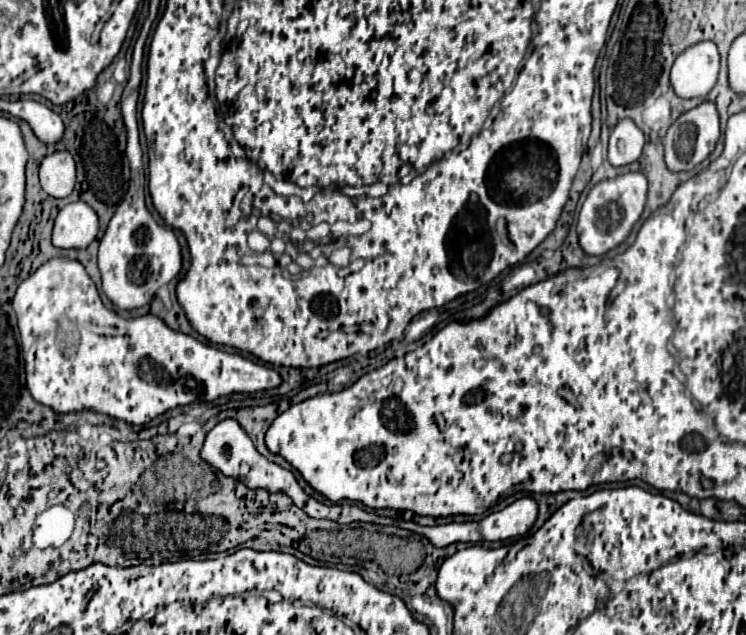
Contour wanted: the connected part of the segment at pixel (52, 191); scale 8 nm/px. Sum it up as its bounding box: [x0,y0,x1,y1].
[40,152,76,198]

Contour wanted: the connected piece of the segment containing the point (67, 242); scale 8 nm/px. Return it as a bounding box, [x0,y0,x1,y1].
[52,202,98,248]

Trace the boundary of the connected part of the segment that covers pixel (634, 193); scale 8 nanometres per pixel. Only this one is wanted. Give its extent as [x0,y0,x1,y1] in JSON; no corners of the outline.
[576,172,648,256]

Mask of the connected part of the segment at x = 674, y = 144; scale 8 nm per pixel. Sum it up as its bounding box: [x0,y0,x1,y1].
[664,102,720,172]

